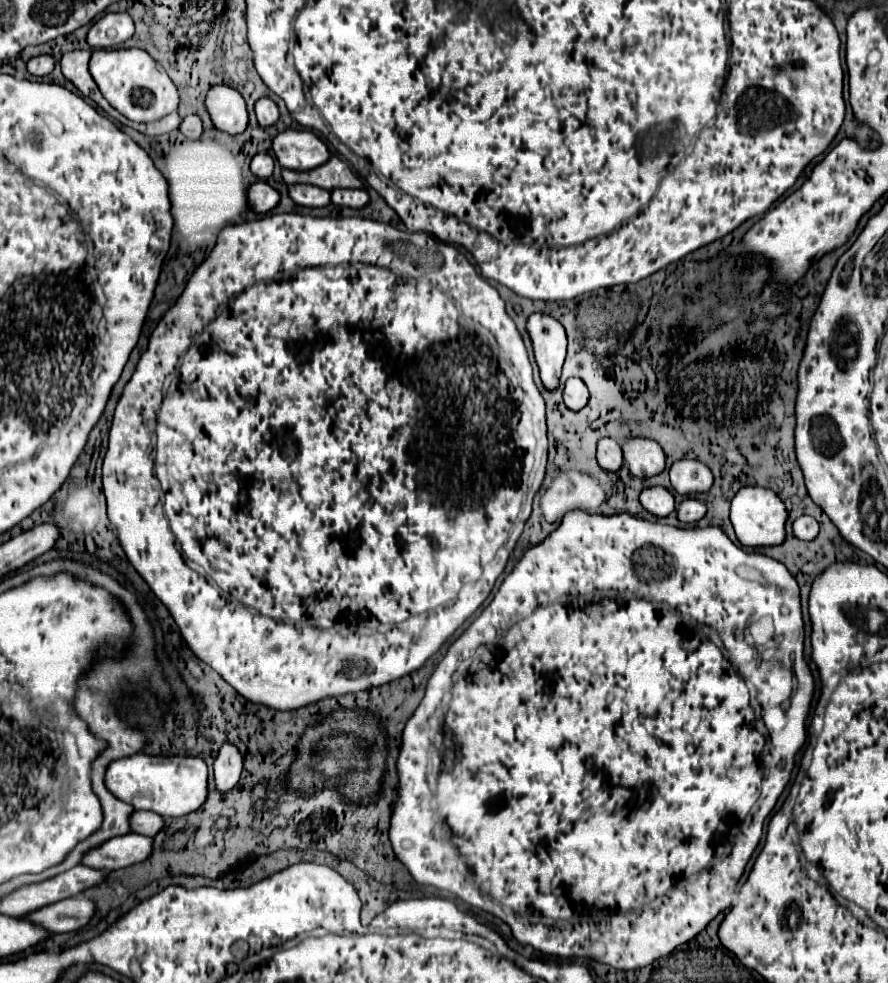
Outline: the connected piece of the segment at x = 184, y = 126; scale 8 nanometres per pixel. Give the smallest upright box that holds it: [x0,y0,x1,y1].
[180,114,202,138]

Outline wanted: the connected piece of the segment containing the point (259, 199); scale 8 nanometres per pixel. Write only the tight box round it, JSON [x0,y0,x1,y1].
[248,180,280,214]

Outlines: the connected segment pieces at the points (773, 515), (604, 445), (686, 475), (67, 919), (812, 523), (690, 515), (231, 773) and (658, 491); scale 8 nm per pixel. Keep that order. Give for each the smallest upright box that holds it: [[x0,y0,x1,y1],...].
[[730,486,788,548],[598,438,624,472],[670,458,714,496],[28,898,96,934],[792,516,818,540],[678,500,706,524],[214,742,242,792],[640,488,674,518]]

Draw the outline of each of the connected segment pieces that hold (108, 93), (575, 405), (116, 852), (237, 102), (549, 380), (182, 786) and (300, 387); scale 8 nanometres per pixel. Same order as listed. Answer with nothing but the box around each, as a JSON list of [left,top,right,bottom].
[[90,48,180,122],[564,378,590,412],[82,834,154,870],[206,86,248,134],[528,314,566,390],[106,754,208,816],[102,214,548,710]]

